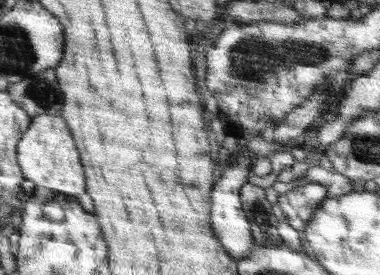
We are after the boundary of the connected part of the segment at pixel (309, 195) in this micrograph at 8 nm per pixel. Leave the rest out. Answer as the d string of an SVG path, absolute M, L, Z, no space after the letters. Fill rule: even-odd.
M304 183L304 185L298 185L286 193L279 194L278 207L282 210L285 222L294 227L299 232L308 225L308 222L312 218L314 211L328 198L328 189L321 183Z

